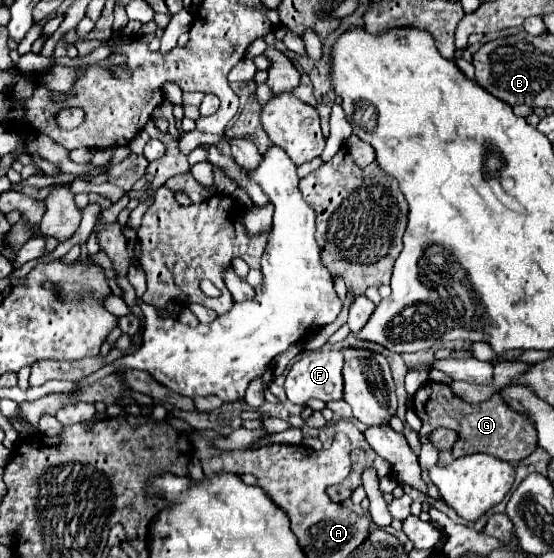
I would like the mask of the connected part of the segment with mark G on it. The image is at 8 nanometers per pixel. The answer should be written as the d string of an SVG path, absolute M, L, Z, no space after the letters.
M426 382L414 396L414 410L418 418L422 420L422 434L430 434L436 428L444 426L458 434L456 444L452 446L452 456L462 458L476 452L492 454L504 462L520 462L528 458L536 450L536 426L526 416L520 416L514 412L506 402L502 402L502 396L496 394L492 400L486 400L484 404L464 404L462 400L452 398L452 390L448 384L434 384Z

